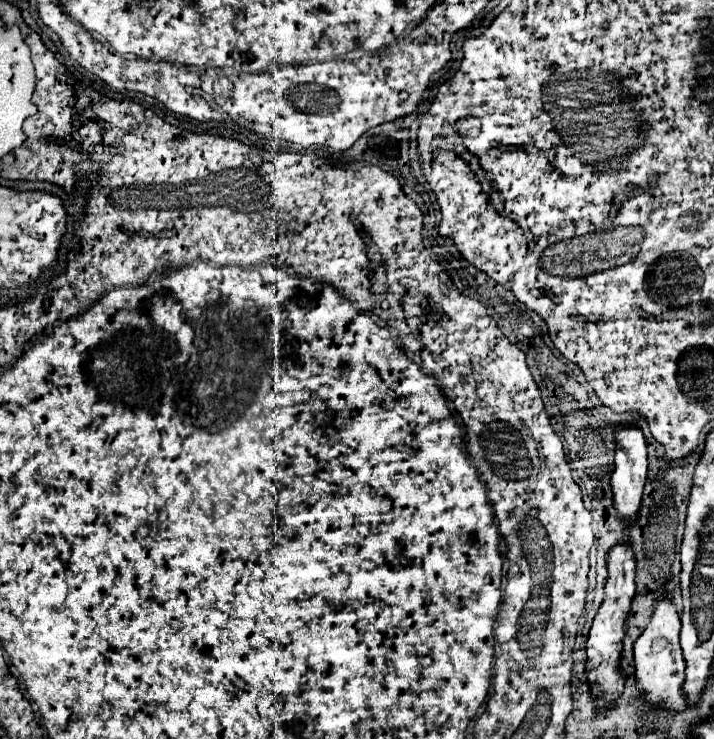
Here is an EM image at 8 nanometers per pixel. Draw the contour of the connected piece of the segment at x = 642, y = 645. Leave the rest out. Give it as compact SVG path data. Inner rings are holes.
M662 593L656 597L652 605L652 617L642 631L642 635L634 643L634 657L636 657L636 679L640 693L646 695L650 703L664 703L666 707L672 707L674 711L682 711L686 707L686 697L682 693L684 683L684 669L686 661L678 643L680 637L680 615L676 611L676 605L672 599Z

